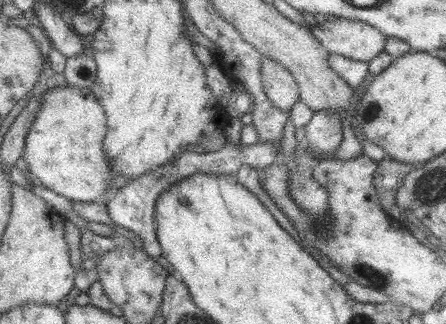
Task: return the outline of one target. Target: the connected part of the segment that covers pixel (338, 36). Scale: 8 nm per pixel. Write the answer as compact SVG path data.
M336 19L309 26L313 36L330 54L349 57L357 62L368 63L374 56L385 50L387 36L372 25L358 21Z

